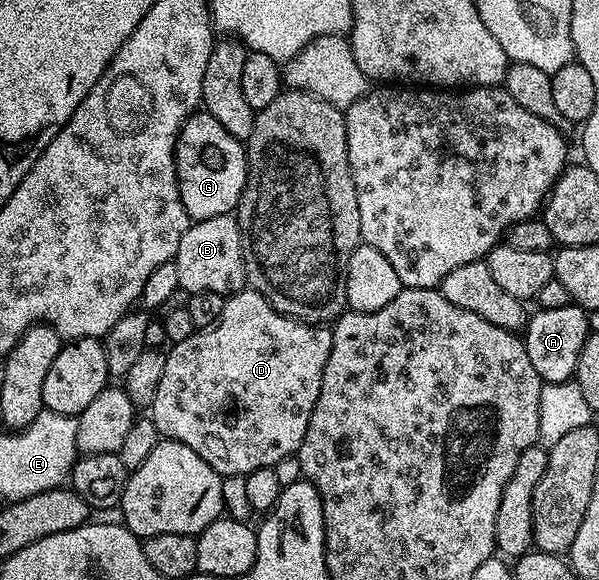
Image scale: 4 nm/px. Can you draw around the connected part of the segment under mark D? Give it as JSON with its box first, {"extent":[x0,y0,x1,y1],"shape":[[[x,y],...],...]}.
{"extent":[149,291,331,478],"shape":[[[256,291],[235,292],[226,296],[224,310],[213,328],[196,330],[192,338],[166,352],[164,375],[149,415],[156,422],[159,437],[184,442],[223,478],[274,468],[281,460],[291,459],[304,442],[331,350],[329,327],[304,324],[280,314]]]}

